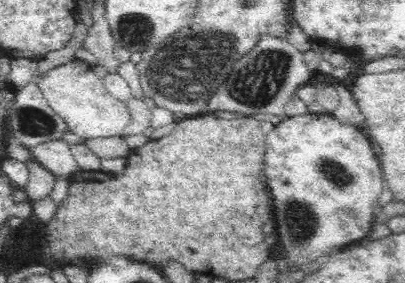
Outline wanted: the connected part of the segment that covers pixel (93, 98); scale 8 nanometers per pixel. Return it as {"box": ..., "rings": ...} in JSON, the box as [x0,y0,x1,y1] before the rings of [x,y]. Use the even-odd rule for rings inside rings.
{"box":[36,58,130,139],"rings":[[[73,58],[66,64],[48,70],[36,78],[49,106],[67,121],[68,130],[83,139],[121,135],[130,119],[125,101],[115,98],[106,89],[104,77],[96,75],[93,66]]]}

